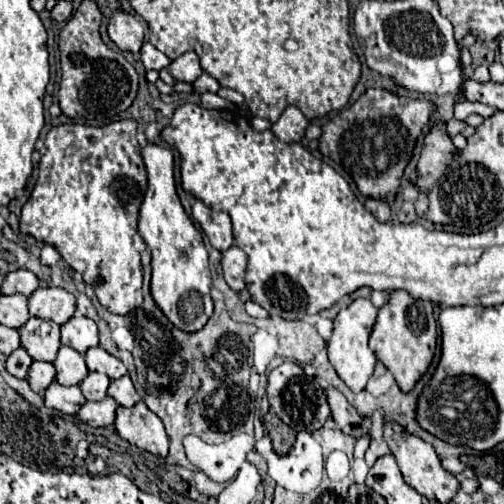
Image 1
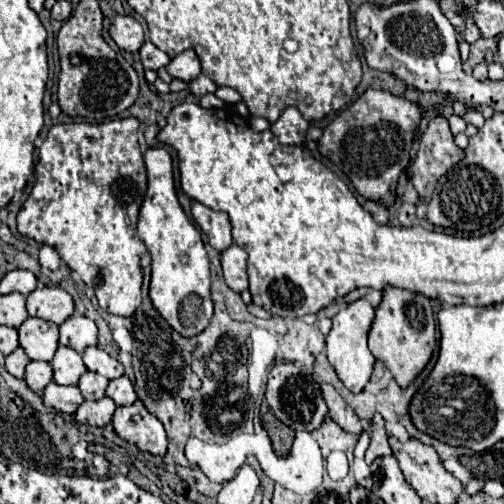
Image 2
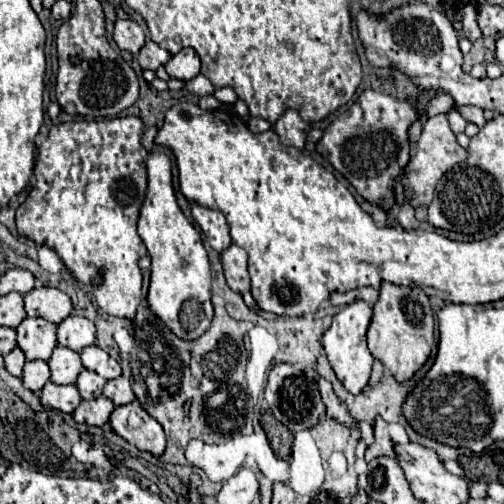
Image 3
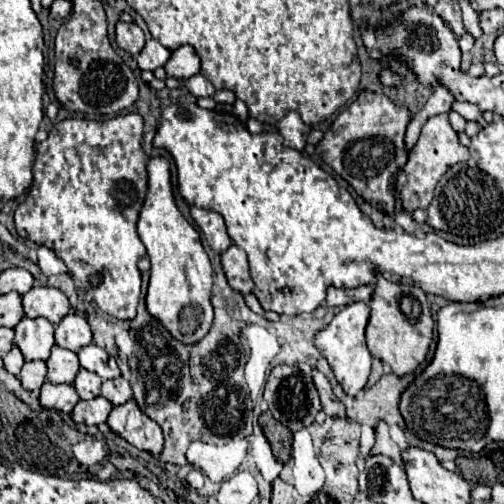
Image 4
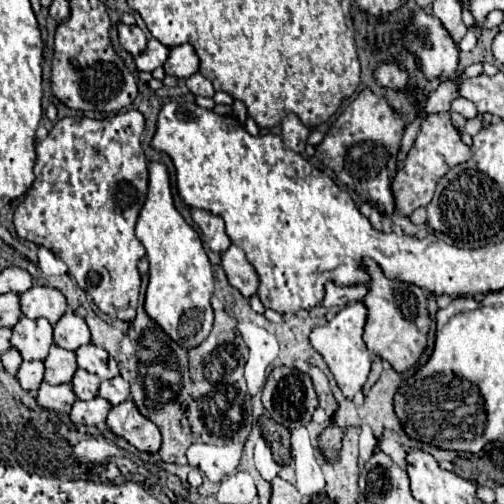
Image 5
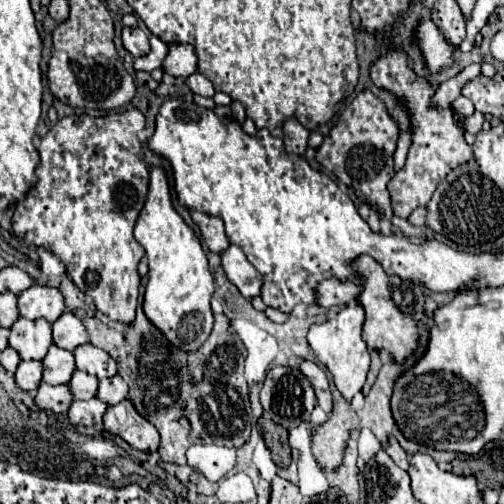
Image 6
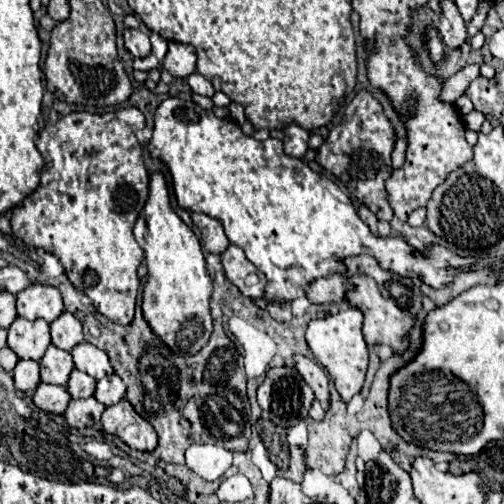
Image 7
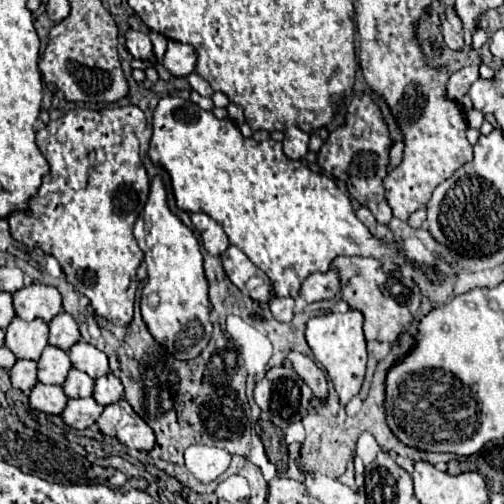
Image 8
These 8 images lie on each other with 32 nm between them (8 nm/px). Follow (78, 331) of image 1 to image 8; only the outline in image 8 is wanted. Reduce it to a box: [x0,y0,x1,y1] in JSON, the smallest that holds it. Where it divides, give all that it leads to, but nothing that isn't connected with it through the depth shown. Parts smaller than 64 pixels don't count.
[48,312,80,350]

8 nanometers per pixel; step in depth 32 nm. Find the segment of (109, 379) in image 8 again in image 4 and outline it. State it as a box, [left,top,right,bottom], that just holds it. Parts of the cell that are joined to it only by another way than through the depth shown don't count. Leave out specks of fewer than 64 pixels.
[100,376,132,406]

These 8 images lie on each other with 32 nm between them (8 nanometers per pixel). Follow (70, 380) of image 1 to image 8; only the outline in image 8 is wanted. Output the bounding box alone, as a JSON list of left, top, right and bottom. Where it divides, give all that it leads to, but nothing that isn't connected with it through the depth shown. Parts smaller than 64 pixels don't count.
[38,346,72,384]

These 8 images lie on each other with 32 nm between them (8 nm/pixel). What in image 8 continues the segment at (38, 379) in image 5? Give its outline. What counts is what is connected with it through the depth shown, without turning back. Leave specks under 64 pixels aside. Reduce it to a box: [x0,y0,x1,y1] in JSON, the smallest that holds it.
[10,360,38,394]

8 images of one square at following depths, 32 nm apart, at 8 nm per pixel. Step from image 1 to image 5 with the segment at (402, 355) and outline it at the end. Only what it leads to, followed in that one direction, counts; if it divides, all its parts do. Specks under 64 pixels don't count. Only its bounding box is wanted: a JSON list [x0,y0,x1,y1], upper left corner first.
[362,258,430,372]

